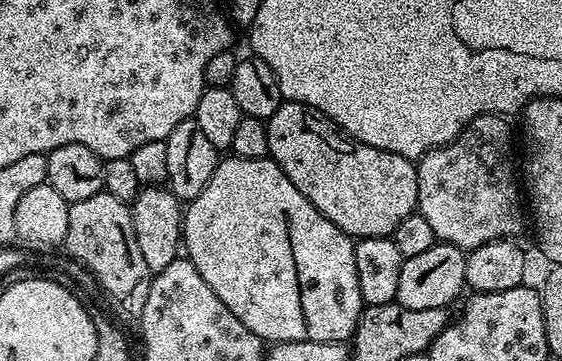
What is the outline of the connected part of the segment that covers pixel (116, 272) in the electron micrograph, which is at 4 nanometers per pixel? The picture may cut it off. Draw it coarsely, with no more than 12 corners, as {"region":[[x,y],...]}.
{"region":[[109,192],[68,205],[63,247],[138,318],[154,273],[132,209]]}

